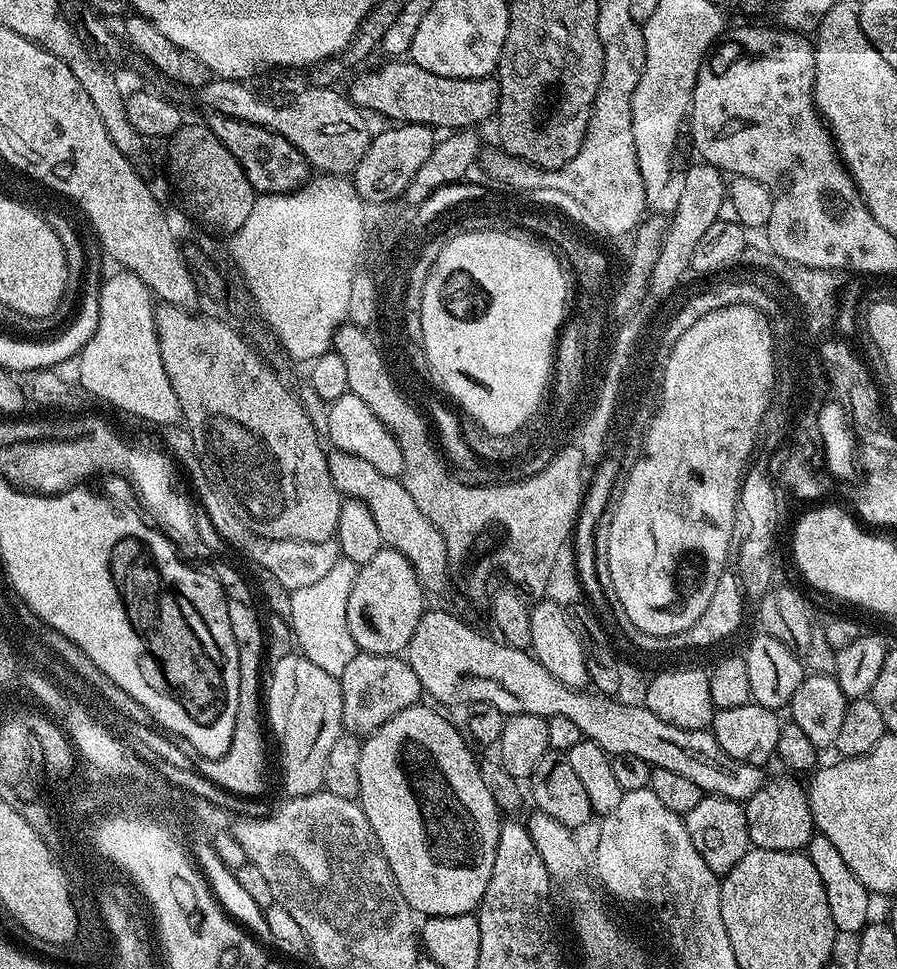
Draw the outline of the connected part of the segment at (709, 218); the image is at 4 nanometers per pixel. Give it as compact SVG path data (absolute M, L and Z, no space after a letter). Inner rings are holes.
M693 163L683 173L683 176L672 220L670 218L667 223L659 256L654 264L649 282L649 291L656 298L665 294L666 291L675 291L684 274L689 273L691 269L690 259L694 254L695 247L698 246L699 239L721 217L722 212L720 210L721 208L723 210L726 202L727 187L725 177L712 164Z

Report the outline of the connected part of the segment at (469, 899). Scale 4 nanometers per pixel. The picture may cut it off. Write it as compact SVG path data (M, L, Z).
M421 702L394 714L394 718L390 718L390 722L386 722L378 730L374 730L372 735L361 743L362 758L358 758L358 786L360 787L358 803L361 810L365 812L366 818L369 819L370 826L373 827L382 854L385 855L386 862L389 863L390 870L393 871L394 878L397 880L398 889L414 913L424 918L472 914L479 908L482 894L486 894L486 882L490 882L490 870L494 870L494 850L498 850L502 813L496 807L486 782L482 782L477 757L472 757L472 752L468 749L469 741L465 739L462 732L462 737L460 737L459 730L442 713L435 712L435 710L440 710L435 707L427 708L426 704Z

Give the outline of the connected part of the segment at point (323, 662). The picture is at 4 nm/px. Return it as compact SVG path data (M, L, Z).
M341 558L318 582L291 593L288 620L299 655L337 678L358 651L354 638L350 638L350 626L346 626L346 602L350 602L350 590L357 571L358 566L354 562Z

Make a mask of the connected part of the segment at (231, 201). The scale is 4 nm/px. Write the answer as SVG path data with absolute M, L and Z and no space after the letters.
M185 123L167 141L168 172L176 188L192 203L196 216L208 228L216 232L231 234L246 222L250 209L256 201L257 192L246 178L246 170L238 166L238 158L222 146L222 142L208 129L207 123Z

